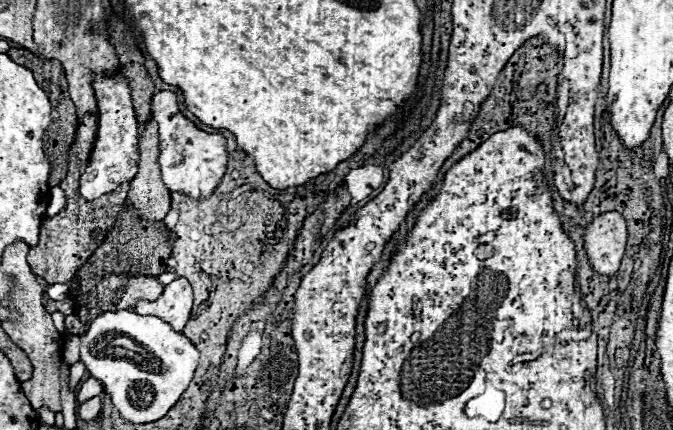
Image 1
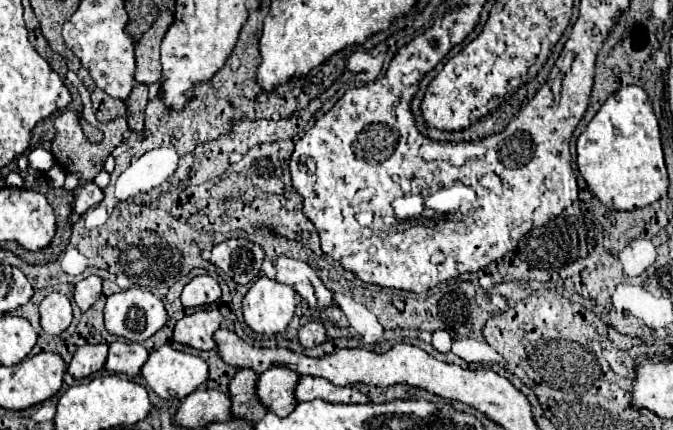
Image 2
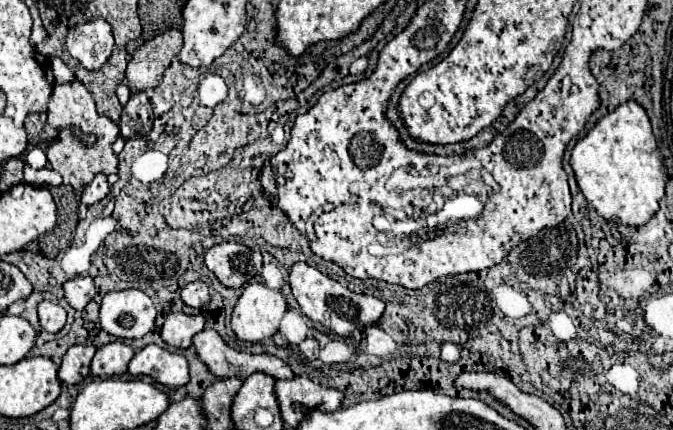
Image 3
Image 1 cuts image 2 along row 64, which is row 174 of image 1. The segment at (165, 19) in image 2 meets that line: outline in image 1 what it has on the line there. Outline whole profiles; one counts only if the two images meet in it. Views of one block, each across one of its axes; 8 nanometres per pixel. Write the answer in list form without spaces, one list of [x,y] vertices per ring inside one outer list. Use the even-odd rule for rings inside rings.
[[[148,120],[140,138],[140,170],[130,182],[126,206],[138,210],[144,220],[160,222],[170,210],[170,190],[160,180],[158,168],[158,126]]]

